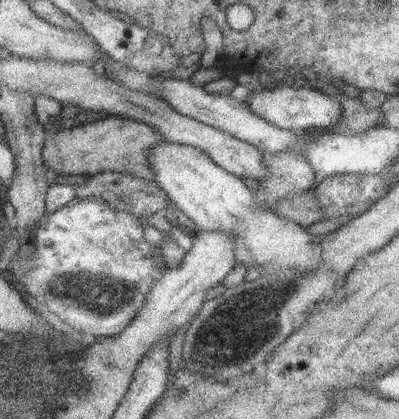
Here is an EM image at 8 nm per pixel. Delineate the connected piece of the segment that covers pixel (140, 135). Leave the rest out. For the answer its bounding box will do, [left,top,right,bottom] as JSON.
[39,114,164,182]

